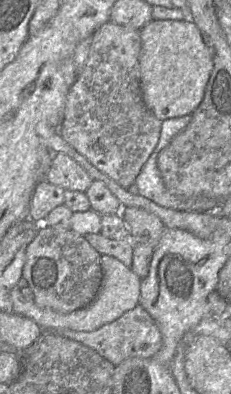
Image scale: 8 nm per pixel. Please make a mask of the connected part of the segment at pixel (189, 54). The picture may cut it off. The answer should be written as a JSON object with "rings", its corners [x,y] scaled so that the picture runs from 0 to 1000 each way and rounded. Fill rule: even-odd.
{"rings":[[[654,51],[602,74],[606,226],[628,269],[697,305],[831,289],[870,261],[922,175],[913,127],[831,53]]]}

